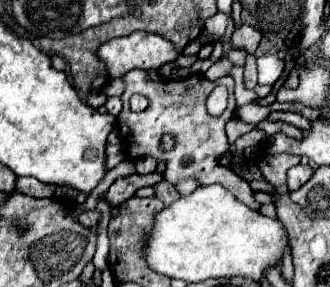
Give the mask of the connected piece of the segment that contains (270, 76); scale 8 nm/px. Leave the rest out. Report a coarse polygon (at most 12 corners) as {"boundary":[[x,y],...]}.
{"boundary":[[275,53],[261,55],[259,85],[283,79],[285,63]]}

